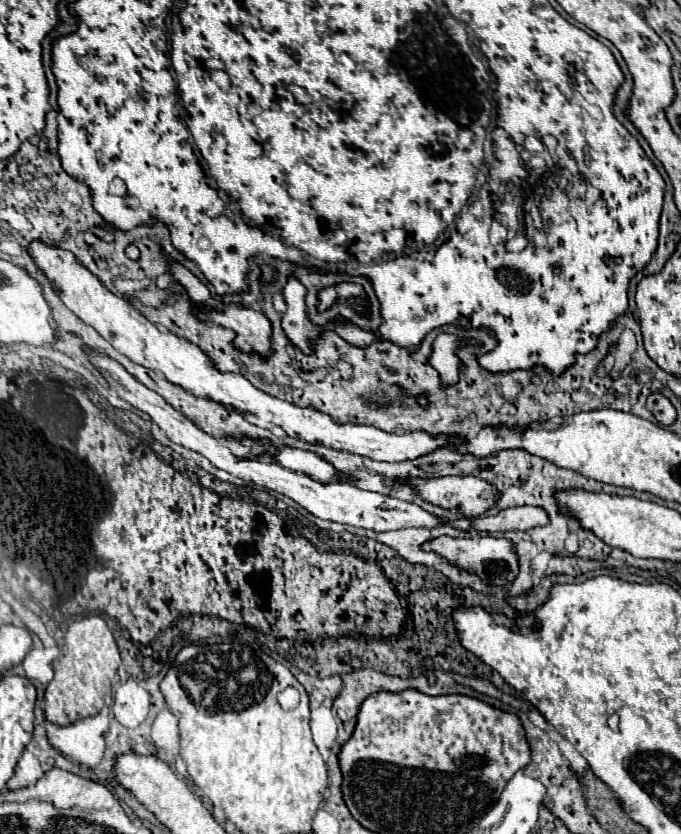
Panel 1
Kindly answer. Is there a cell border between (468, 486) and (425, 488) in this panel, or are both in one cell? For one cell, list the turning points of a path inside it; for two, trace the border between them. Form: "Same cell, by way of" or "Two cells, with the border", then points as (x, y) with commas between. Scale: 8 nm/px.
Same cell, by way of (447, 484)

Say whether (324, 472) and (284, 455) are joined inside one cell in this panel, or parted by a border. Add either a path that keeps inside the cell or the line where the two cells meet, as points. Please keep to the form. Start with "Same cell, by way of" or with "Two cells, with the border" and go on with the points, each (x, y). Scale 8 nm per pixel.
Same cell, by way of (304, 462)

